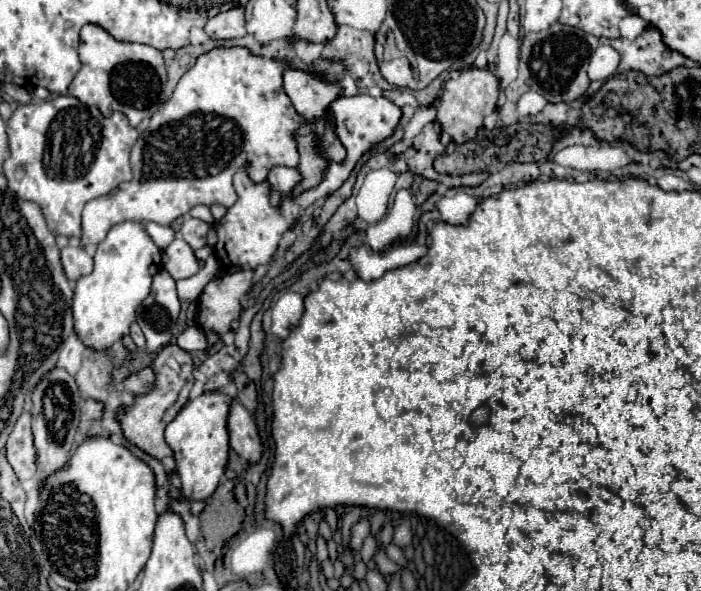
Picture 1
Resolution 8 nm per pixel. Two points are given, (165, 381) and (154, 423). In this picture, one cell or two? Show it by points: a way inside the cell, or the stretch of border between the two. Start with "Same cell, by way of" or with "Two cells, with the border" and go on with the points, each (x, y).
Same cell, by way of (152, 412)

